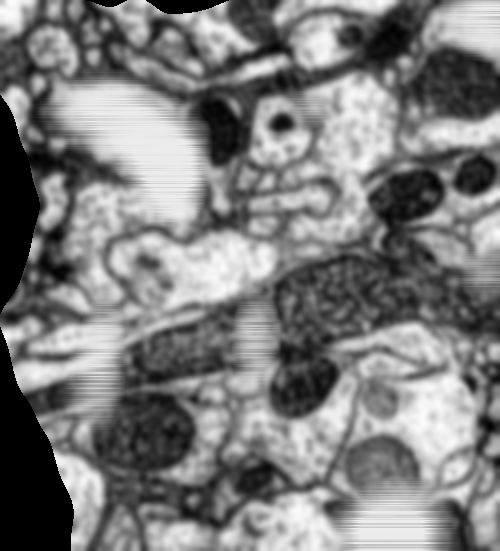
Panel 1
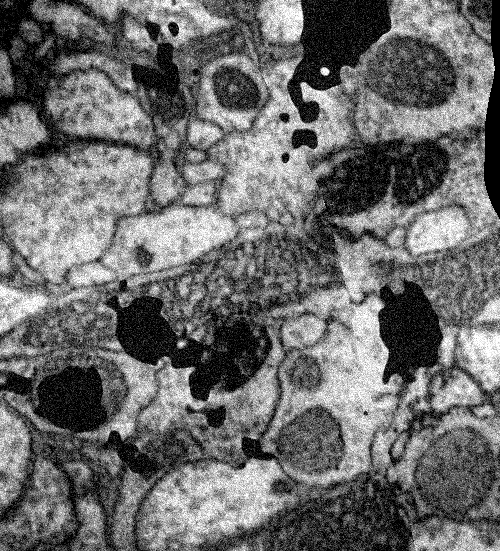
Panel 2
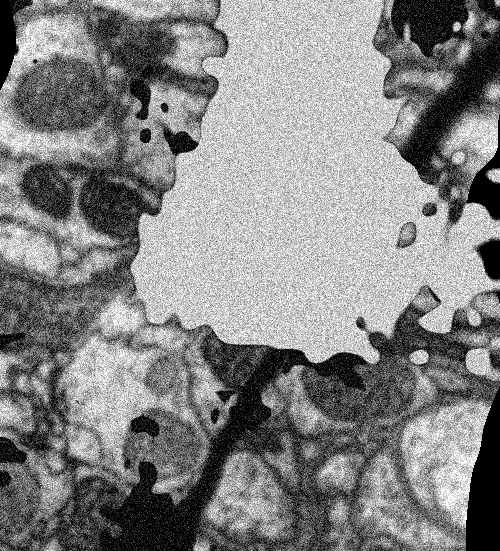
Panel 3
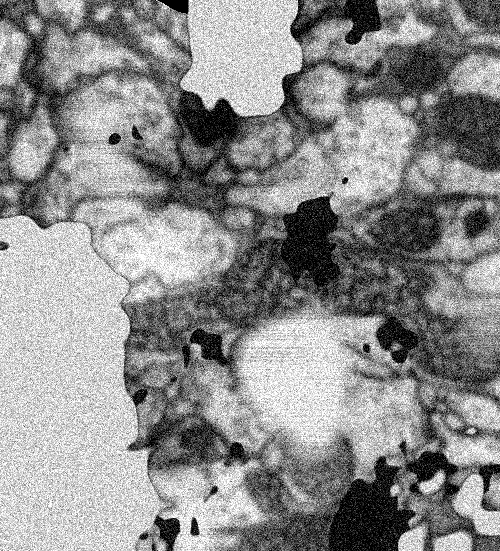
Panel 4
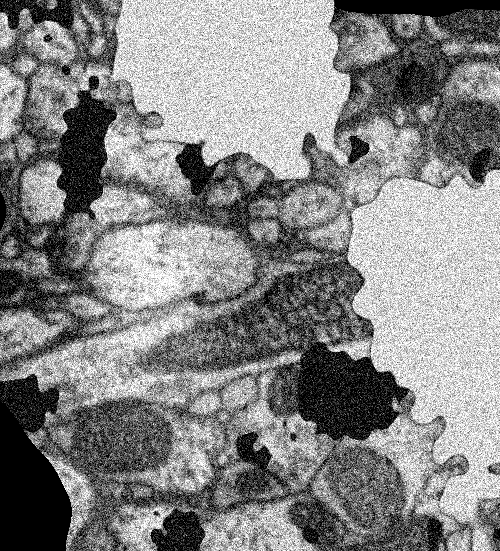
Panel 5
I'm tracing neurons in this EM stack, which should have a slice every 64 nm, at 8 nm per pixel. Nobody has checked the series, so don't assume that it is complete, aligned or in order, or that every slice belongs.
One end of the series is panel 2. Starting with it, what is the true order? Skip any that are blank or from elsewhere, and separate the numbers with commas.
2, 3, 1, 4, 5

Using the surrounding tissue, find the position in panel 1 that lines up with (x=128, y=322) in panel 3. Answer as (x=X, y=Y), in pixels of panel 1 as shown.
(x=411, y=346)

